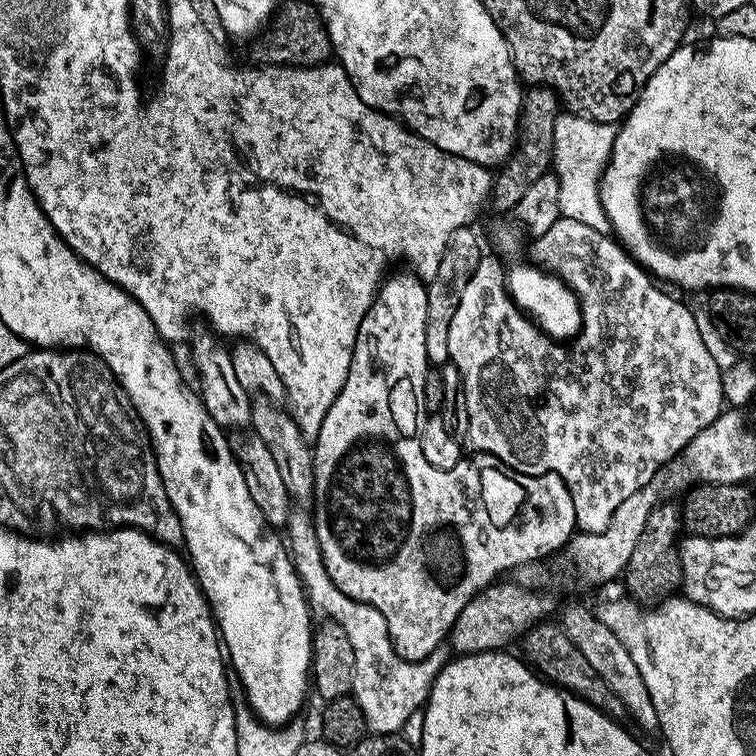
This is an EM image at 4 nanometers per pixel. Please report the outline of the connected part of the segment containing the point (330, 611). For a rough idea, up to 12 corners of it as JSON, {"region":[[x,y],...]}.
{"region":[[289,511],[286,544],[313,613],[354,646],[368,732],[399,733],[446,663],[403,660],[386,618],[342,594],[313,517]]}

